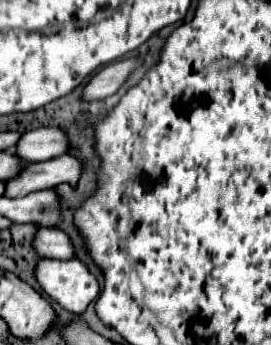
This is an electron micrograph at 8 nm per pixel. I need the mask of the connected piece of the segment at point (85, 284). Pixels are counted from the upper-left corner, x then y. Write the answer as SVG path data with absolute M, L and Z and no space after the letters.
M42 258L34 268L34 276L40 288L52 300L56 300L62 308L66 308L72 314L82 314L86 306L100 294L96 278L76 258L72 260Z

